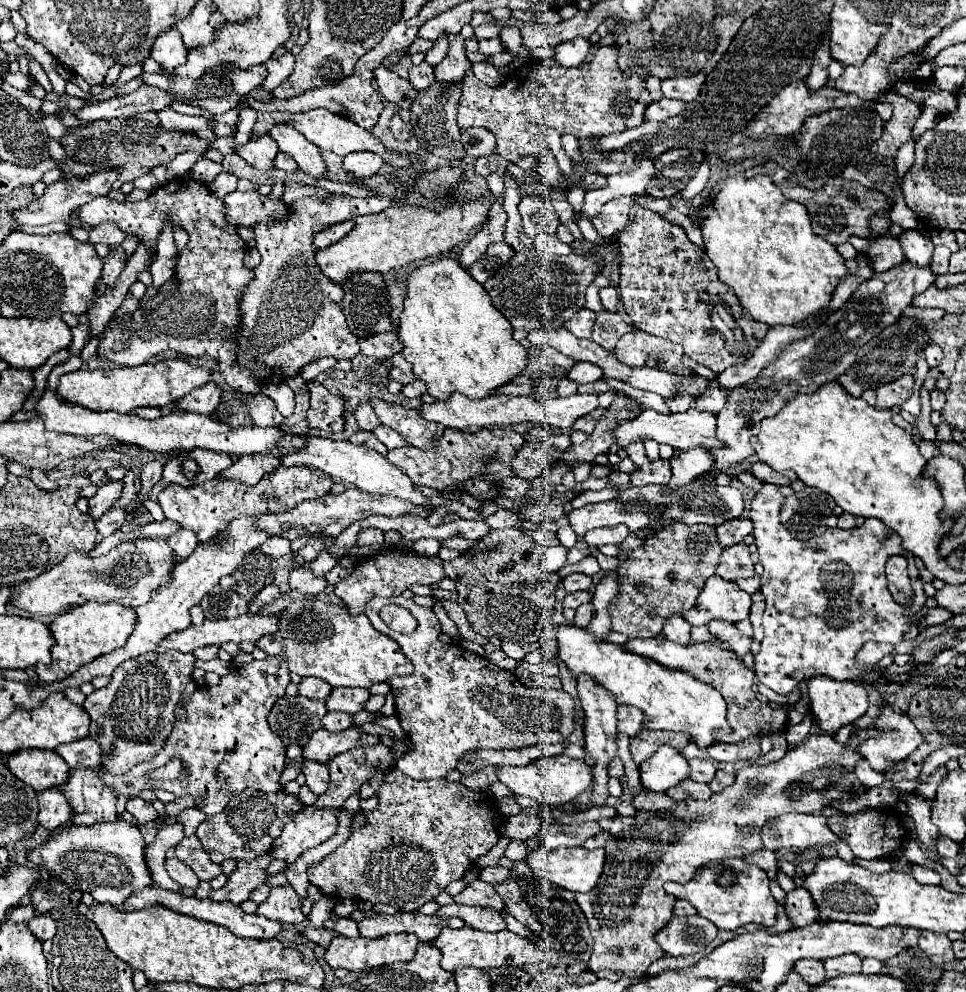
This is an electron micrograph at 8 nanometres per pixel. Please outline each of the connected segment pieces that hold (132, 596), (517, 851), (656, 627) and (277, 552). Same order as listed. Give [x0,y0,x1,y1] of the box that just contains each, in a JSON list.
[[11,539,177,615],[505,839,529,861],[611,521,723,639],[263,537,291,557]]

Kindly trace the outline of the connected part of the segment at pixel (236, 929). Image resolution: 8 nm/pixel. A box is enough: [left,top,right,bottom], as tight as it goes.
[117,887,281,941]

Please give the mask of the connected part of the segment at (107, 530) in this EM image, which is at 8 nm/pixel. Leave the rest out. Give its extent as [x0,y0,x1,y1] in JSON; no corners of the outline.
[97,507,127,537]

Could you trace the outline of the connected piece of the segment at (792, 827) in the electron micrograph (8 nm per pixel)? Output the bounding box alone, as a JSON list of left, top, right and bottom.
[763,815,853,863]

